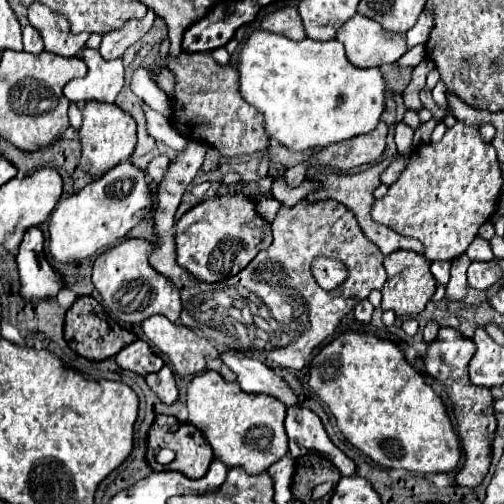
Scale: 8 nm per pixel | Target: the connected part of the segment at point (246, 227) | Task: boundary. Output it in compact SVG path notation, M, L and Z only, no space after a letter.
M242 193L212 197L186 211L176 223L176 263L198 281L216 283L240 273L270 241L270 225L256 213L248 197Z

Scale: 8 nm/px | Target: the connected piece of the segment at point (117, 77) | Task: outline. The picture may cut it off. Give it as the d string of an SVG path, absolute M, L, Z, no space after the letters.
M84 49L84 63L88 65L88 75L70 81L64 89L64 97L74 103L78 101L114 103L116 95L124 85L122 59L102 61L98 51Z

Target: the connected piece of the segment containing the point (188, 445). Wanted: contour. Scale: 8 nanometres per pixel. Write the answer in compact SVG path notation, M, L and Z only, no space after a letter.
M158 415L152 429L150 429L150 435L148 435L148 453L146 453L146 459L148 459L148 465L154 469L154 471L162 471L164 467L156 461L156 455L160 449L172 449L176 451L176 459L166 465L166 469L170 471L178 471L178 473L184 473L186 477L190 479L200 479L206 475L212 459L214 459L214 453L212 453L212 447L210 443L204 439L204 435L190 423L180 423L176 417L170 417L170 415Z

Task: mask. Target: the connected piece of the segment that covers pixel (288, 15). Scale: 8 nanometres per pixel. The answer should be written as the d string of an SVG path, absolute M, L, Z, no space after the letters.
M284 7L284 9L278 9L278 11L270 13L262 21L262 29L270 31L270 33L282 33L284 37L288 37L292 41L306 39L302 19L300 19L296 7Z

